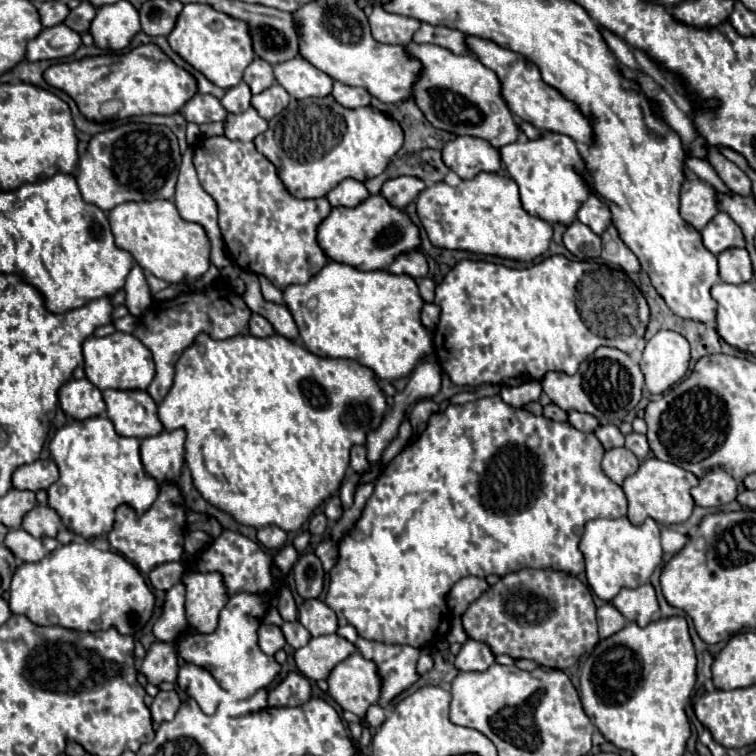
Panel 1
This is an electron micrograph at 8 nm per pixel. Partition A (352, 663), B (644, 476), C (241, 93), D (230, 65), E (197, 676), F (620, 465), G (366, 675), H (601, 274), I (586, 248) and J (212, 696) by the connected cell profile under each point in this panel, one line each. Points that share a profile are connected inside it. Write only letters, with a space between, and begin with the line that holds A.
A G
B
C
D
E J
F
H
I

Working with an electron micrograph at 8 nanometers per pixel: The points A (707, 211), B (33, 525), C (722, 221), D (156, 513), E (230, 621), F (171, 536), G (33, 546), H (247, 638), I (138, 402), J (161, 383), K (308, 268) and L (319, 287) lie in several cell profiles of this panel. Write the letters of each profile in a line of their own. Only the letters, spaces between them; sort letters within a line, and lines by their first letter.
A
B
C
D F
E H
G
I
J
K
L

